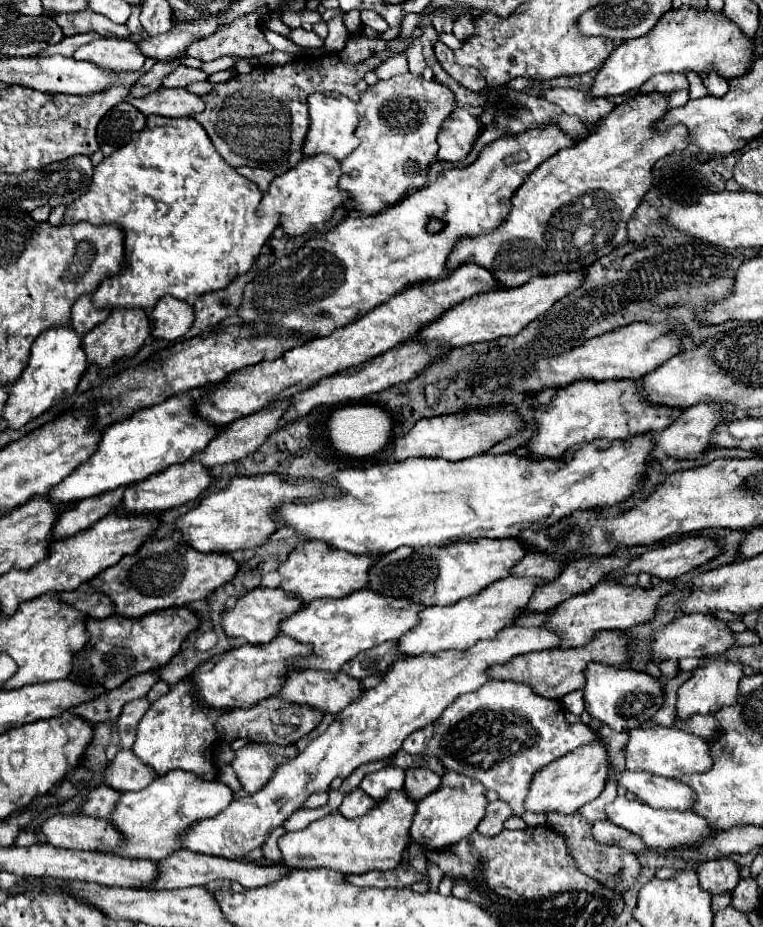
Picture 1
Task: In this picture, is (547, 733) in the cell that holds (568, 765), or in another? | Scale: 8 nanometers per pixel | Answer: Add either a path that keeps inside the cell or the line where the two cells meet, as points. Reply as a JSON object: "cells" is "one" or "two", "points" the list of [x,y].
{"cells":"two","points":[[526,811],[524,805],[525,798],[535,774],[546,768],[551,762],[580,748],[583,744],[598,740],[598,737]]}

